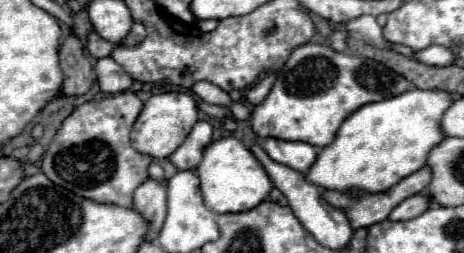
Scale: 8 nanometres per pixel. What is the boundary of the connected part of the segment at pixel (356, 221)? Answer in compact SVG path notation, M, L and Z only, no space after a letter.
M423 167L419 169L417 173L401 179L397 185L393 185L391 189L387 191L381 191L381 193L367 193L367 191L361 191L361 189L355 189L351 193L341 193L341 191L323 191L323 197L327 203L331 203L333 207L341 209L347 219L349 219L349 225L351 229L361 229L361 227L371 227L375 223L381 223L389 217L389 213L407 197L415 195L415 193L421 193L423 189L427 189L427 185L431 183L431 167Z

